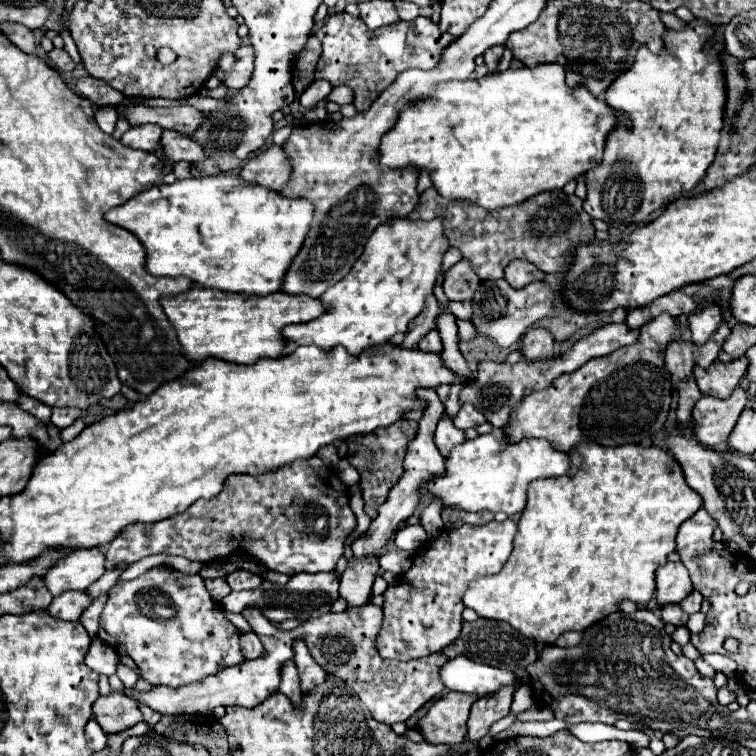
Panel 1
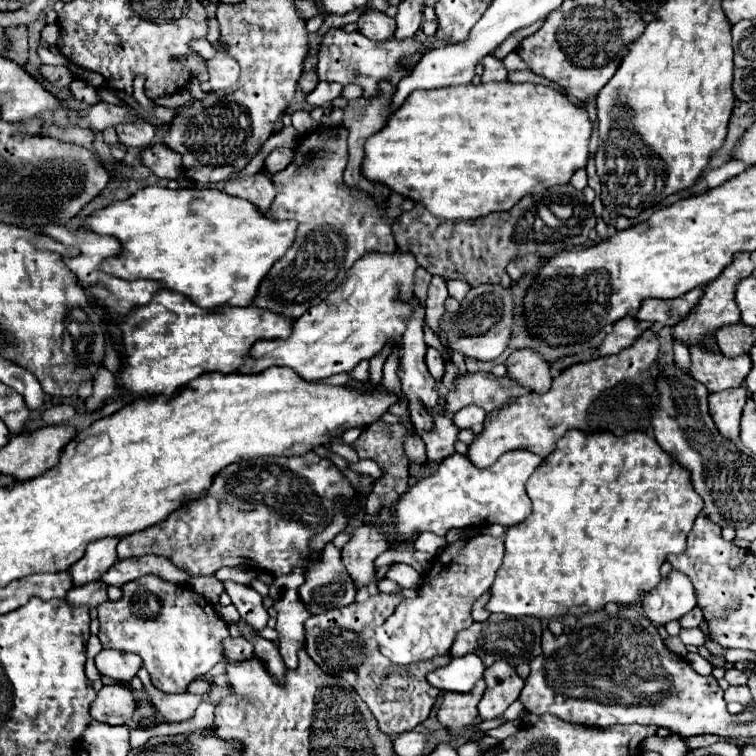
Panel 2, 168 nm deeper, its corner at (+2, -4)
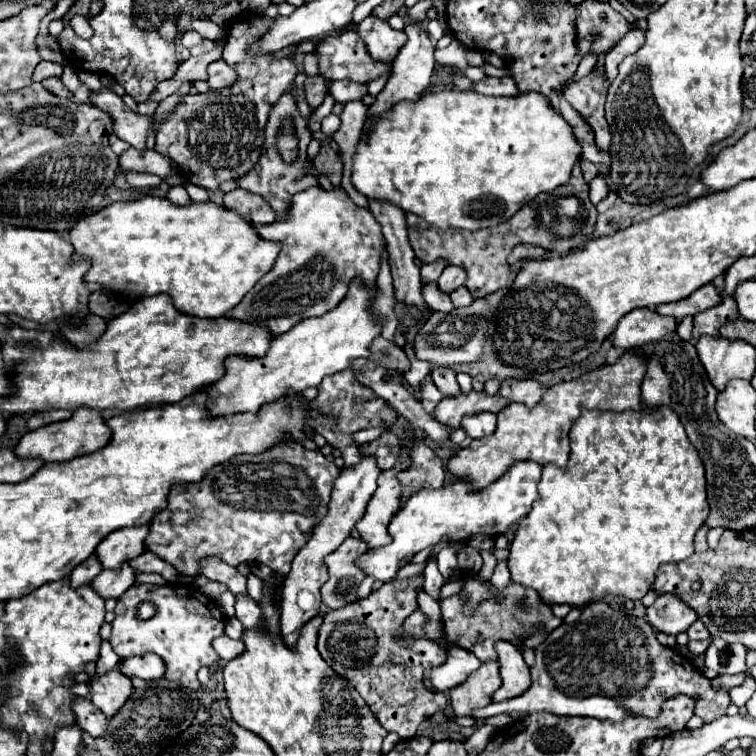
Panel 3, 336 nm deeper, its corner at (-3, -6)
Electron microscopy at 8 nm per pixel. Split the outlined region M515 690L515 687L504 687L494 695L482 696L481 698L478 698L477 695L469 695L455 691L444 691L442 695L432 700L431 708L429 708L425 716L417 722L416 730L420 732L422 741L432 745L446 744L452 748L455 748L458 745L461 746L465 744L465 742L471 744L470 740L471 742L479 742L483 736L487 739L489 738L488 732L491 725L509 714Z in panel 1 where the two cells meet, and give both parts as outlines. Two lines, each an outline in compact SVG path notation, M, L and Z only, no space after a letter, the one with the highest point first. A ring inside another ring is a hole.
M504 687L494 695L482 696L472 704L467 722L466 742L489 738L489 728L510 712L515 687Z
M444 691L434 698L431 708L416 725L422 741L452 748L465 744L470 710L477 699L477 695L455 691Z

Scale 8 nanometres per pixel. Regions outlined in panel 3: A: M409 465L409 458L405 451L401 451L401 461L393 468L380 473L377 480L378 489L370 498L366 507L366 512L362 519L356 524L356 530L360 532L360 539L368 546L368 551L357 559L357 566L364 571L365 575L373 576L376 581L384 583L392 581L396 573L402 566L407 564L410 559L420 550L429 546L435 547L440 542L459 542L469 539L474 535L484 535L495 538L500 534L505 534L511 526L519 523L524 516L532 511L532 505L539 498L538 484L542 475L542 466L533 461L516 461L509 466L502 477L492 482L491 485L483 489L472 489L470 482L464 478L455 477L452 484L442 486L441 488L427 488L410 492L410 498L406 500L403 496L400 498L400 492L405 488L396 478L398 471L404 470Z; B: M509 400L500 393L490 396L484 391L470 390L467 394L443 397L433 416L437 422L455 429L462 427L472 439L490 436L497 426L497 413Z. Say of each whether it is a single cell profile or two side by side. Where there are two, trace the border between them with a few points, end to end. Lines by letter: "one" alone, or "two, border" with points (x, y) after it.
A: two, border (402, 499), (400, 506), (387, 525), (391, 540), (385, 545), (369, 549)
B: two, border (496, 413), (482, 410), (466, 414), (460, 419), (461, 426)

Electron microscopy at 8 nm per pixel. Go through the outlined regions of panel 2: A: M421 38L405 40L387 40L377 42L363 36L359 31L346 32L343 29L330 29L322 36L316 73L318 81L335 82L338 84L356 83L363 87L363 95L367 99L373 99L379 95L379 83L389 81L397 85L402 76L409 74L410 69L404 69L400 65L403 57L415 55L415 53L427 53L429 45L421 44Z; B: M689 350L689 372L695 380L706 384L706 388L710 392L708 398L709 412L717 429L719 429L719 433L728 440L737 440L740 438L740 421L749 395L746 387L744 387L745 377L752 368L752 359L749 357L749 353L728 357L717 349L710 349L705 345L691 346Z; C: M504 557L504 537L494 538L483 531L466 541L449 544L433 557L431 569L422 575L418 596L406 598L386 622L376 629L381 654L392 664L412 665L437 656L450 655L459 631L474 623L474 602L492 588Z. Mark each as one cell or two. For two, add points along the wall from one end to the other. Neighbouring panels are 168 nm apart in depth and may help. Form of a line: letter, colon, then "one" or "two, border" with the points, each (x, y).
A: one
B: two, border (743, 385), (726, 389), (710, 393)
C: one

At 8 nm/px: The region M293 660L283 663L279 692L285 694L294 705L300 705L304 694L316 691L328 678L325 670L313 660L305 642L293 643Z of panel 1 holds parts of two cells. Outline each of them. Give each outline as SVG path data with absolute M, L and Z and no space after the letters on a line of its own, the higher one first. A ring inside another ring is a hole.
M296 640L296 643L293 643L292 651L293 661L299 673L300 688L304 694L313 693L317 687L325 683L328 675L325 670L313 660L305 642Z
M293 660L283 663L279 692L285 694L294 705L300 705L303 701L304 693L300 688L299 673Z

